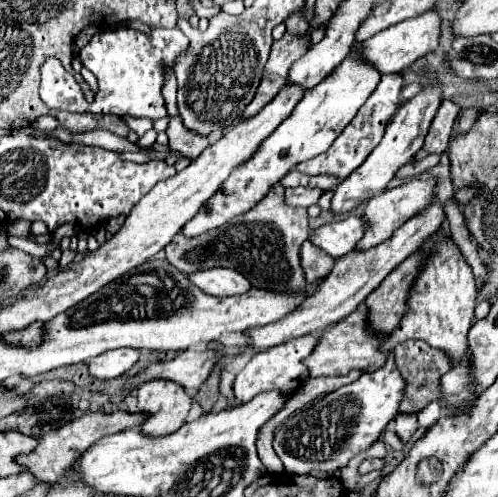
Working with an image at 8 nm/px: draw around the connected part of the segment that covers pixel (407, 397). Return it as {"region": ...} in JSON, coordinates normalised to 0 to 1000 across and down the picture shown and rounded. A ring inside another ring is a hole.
{"region":[[[815,686],[791,702],[795,710],[795,734],[815,767],[811,803],[803,815],[803,831],[843,831],[859,811],[880,803],[880,767],[892,751],[904,746],[908,722],[888,702],[863,698],[855,686]]]}

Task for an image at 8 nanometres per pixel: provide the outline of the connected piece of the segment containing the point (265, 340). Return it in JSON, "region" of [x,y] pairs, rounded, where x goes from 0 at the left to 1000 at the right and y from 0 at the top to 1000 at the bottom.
{"region":[[[884,408],[863,412],[859,421],[851,421],[847,429],[831,433],[823,445],[815,445],[807,457],[799,457],[791,465],[791,473],[783,481],[775,481],[767,493],[739,501],[735,509],[695,509],[687,521],[675,525],[667,549],[643,569],[643,581],[635,581],[635,590],[618,594],[606,614],[598,614],[582,634],[574,634],[562,646],[550,646],[542,654],[526,654],[526,658],[506,658],[494,666],[498,674],[498,698],[506,698],[510,706],[530,706],[542,698],[554,698],[562,690],[574,690],[590,678],[610,678],[622,670],[643,670],[655,658],[687,646],[691,638],[699,638],[707,626],[715,626],[715,618],[763,573],[763,565],[791,541],[799,537],[815,517],[823,517],[827,509],[835,509],[851,485],[888,453],[888,445],[896,441],[892,421]]]}

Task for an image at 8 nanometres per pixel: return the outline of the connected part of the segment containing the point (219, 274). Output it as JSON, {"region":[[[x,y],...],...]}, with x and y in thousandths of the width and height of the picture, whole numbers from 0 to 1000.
{"region":[[[430,537],[430,541],[406,541],[378,553],[382,569],[406,581],[418,594],[430,598],[466,598],[494,590],[506,573],[486,557],[482,549],[470,549],[470,541],[454,537]]]}

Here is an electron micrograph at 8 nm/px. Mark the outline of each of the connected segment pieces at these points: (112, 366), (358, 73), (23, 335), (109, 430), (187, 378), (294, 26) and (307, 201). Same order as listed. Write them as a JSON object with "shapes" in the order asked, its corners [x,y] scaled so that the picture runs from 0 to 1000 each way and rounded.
{"shapes":[[[[225,702],[181,722],[177,746],[193,763],[229,763],[249,755],[281,718],[277,702]]],[[[699,115],[679,139],[671,139],[663,155],[655,155],[655,163],[614,183],[606,203],[590,215],[586,231],[570,239],[558,260],[542,276],[534,276],[534,284],[522,288],[502,320],[494,320],[470,340],[470,348],[462,348],[462,356],[414,404],[414,412],[365,457],[369,477],[402,477],[406,469],[438,461],[462,441],[502,425],[582,340],[614,320],[651,308],[703,247],[703,239],[719,227],[723,211],[731,211],[731,203],[747,191],[759,163],[763,155],[759,147],[751,147],[751,139],[735,139],[735,131],[711,131],[711,115]]],[[[68,650],[44,666],[16,670],[8,682],[28,694],[76,694],[76,686],[84,686],[84,650]]],[[[233,827],[233,831],[173,831],[165,839],[153,839],[145,847],[137,847],[133,855],[104,863],[100,871],[88,871],[84,883],[76,887],[72,903],[52,911],[52,915],[36,915],[32,932],[44,936],[56,952],[68,952],[72,968],[108,968],[108,960],[116,960],[116,952],[124,952],[124,944],[133,944],[133,936],[141,936],[141,928],[149,928],[149,920],[161,920],[169,903],[177,903],[189,887],[237,871],[241,863],[257,863],[257,859],[277,859],[285,851],[285,831],[253,831],[253,827]]],[[[373,702],[357,710],[345,726],[321,726],[321,730],[301,730],[293,742],[273,751],[249,771],[249,787],[261,791],[277,783],[293,767],[313,767],[313,763],[333,763],[365,775],[369,783],[390,783],[402,779],[414,759],[422,755],[430,730],[438,726],[434,706],[390,706]]],[[[602,14],[602,18],[594,18],[590,26],[578,30],[578,38],[570,42],[570,50],[574,50],[578,62],[598,66],[598,70],[614,66],[614,50],[618,50],[618,42],[614,42],[614,26],[610,26],[610,22],[614,22],[614,14]]],[[[622,376],[574,380],[574,408],[586,416],[622,416],[639,408],[647,388],[651,388],[647,380],[622,380]]]]}

